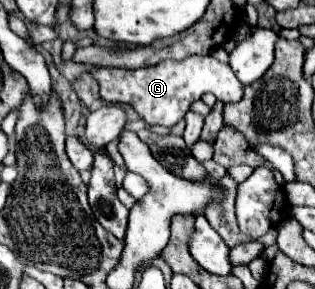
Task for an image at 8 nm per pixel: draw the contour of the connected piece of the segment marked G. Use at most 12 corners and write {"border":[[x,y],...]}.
{"border":[[214,56],[154,68],[96,68],[100,98],[174,126],[212,92],[244,86]]}

